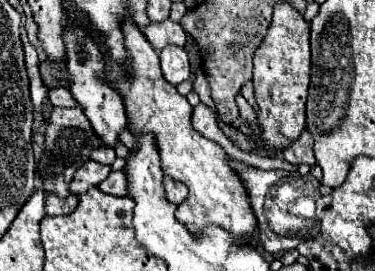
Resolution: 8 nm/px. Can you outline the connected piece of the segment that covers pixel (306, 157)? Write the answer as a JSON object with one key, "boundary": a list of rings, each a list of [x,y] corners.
{"boundary":[[[302,133],[288,149],[282,151],[284,159],[294,163],[294,165],[300,165],[300,163],[306,163],[306,165],[314,165],[316,159],[314,159],[314,151],[312,151],[312,137],[310,133]]]}

